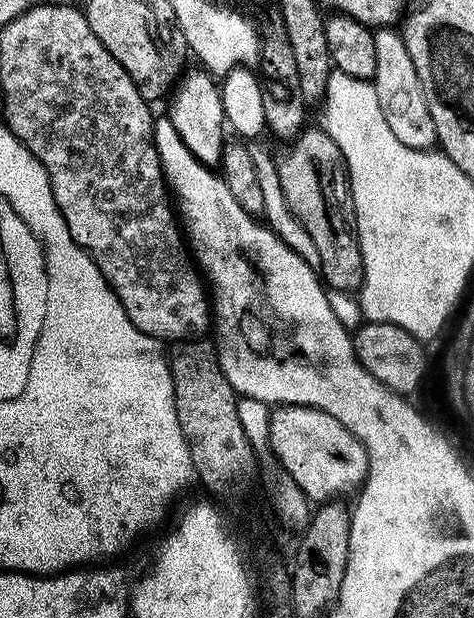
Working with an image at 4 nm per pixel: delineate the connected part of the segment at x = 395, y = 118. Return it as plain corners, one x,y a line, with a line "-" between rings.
380,27
373,32
372,46
376,73
370,80
376,86
382,115
386,115
386,127
390,127
390,131
394,131
394,136
406,143
406,147
431,150
437,144
434,119
430,115
430,107
426,103
424,88
414,67
414,59
410,59
410,51
406,51
403,36
395,28

